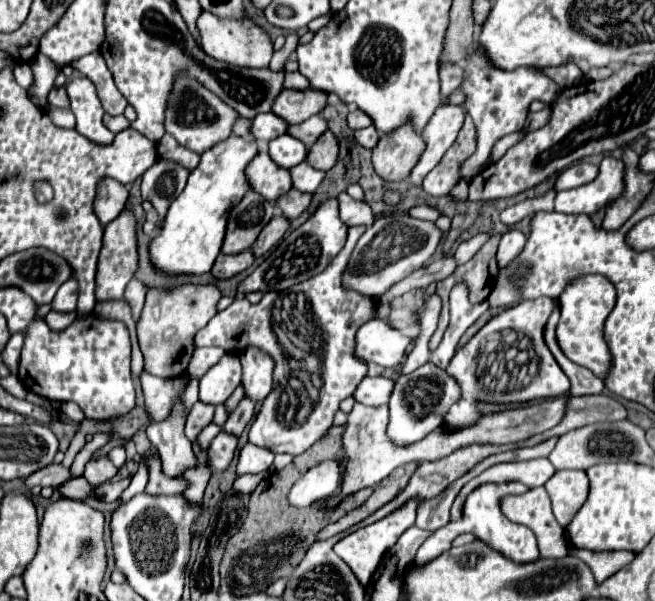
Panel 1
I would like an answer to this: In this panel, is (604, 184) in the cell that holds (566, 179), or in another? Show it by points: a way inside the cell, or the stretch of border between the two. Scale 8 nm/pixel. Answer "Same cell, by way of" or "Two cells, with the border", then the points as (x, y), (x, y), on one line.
Two cells, with the border (557, 193), (569, 190), (570, 188), (577, 188), (582, 184), (589, 184), (592, 180), (595, 180), (599, 172), (598, 163)

